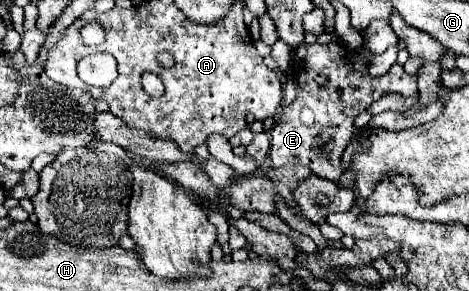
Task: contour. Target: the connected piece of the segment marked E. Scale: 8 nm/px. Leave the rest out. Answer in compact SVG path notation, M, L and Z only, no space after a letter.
M301 43L295 49L295 59L299 91L297 99L283 109L283 115L272 128L269 153L272 167L280 168L287 163L307 165L315 175L337 183L339 175L343 175L341 153L355 137L355 117L385 93L398 93L404 97L419 93L417 75L407 75L403 67L395 63L389 73L369 77L369 67L361 61L361 55L339 43Z

